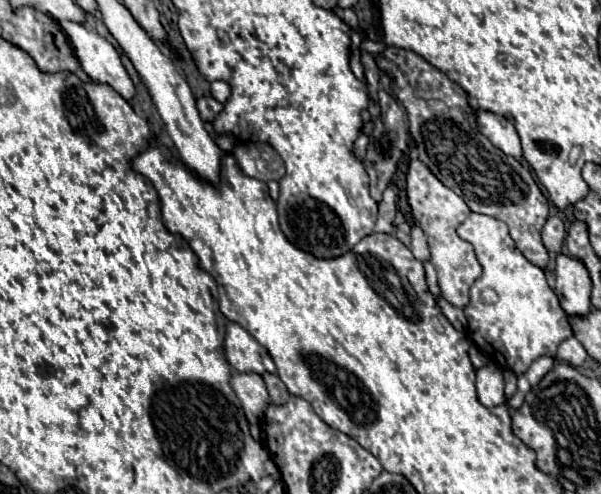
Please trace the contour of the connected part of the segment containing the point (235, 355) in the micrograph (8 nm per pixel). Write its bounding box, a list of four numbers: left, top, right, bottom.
[223,323,277,373]

